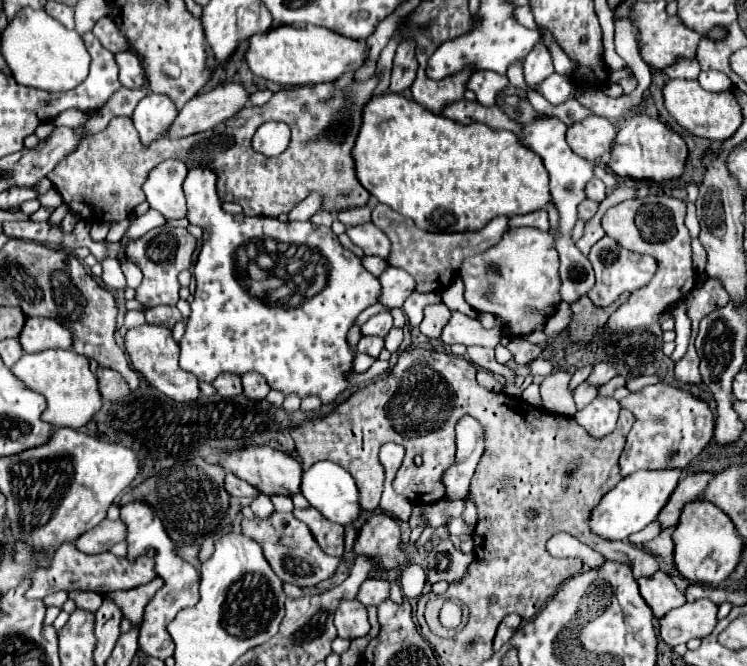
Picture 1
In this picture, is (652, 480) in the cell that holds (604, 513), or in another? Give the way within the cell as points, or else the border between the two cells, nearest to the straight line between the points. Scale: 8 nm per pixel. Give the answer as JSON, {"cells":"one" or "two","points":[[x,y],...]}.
{"cells":"one","points":[[639,504]]}

